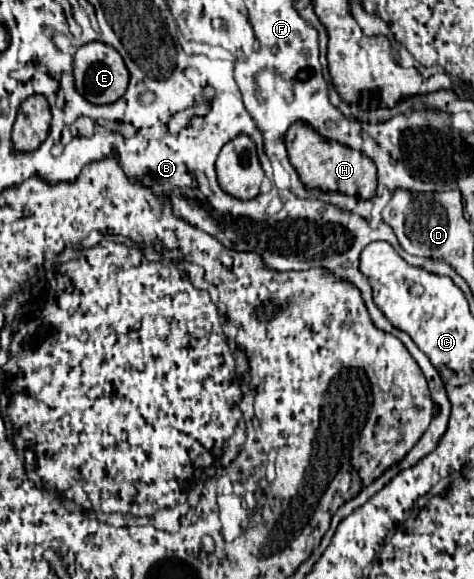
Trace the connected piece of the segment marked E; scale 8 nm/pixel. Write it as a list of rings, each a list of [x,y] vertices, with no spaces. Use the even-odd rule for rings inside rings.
[[[90,42],[76,50],[74,54],[74,84],[76,92],[84,96],[92,104],[112,104],[124,96],[128,88],[128,70],[120,58],[120,54],[102,42]]]

